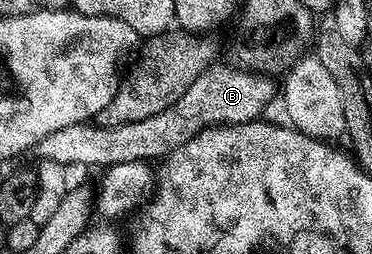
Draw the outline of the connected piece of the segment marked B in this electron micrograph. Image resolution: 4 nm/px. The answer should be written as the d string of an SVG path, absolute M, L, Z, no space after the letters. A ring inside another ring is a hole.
M211 66L204 74L200 74L200 78L196 78L196 82L192 82L192 86L188 86L188 91L176 102L172 102L172 106L168 106L168 110L160 110L160 114L152 114L152 118L144 118L141 122L128 122L124 126L112 126L107 128L106 125L97 122L87 122L84 124L73 124L72 126L63 126L60 130L52 130L52 134L48 134L43 140L37 141L36 153L39 161L52 160L63 166L71 166L70 164L83 164L86 168L98 168L97 170L105 170L112 167L113 164L120 162L136 162L137 160L145 160L147 162L157 161L159 158L165 158L170 155L172 150L176 150L180 146L184 146L184 142L188 142L188 138L192 138L196 134L200 134L205 128L216 128L219 124L246 124L249 120L257 120L263 115L262 111L269 106L270 103L275 103L276 100L276 84L273 84L271 77L266 74L259 74L249 70L243 70L241 67L233 66L234 68L218 68L219 66Z

